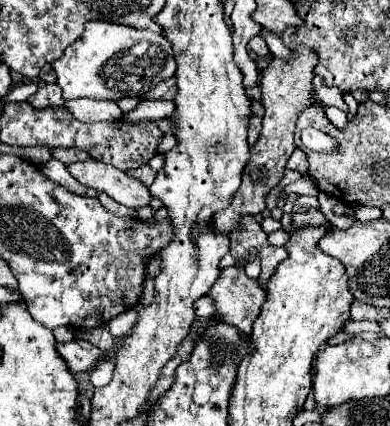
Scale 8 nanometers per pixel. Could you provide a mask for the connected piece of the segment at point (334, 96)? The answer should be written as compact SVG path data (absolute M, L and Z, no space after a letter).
M313 76L313 90L315 90L319 102L323 102L323 104L331 104L331 106L337 106L337 108L341 108L341 110L345 110L345 112L349 110L347 104L345 104L345 100L343 100L343 92L341 92L339 88L323 86L323 80L317 78L317 76Z

